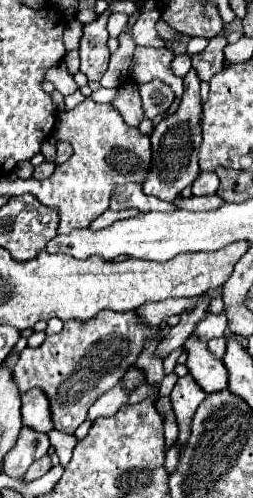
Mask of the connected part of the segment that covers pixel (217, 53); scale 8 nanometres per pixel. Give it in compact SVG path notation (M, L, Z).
M220 34L216 38L212 38L208 46L193 57L193 67L197 69L197 73L203 81L209 81L213 75L224 69L223 49L227 45L227 39L223 37L224 35Z

